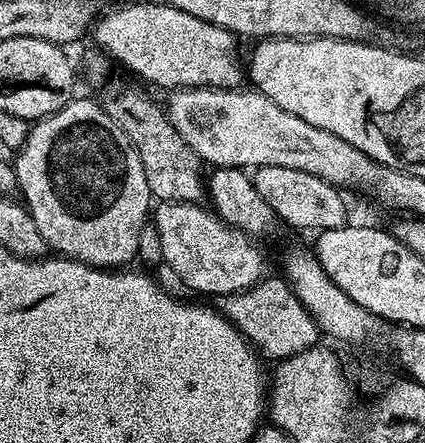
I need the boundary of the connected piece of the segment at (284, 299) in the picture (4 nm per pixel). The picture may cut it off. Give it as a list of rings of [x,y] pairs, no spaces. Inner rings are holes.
[[[267,276],[246,290],[221,295],[216,302],[218,313],[224,315],[266,360],[294,357],[320,342],[319,328],[308,308],[304,308],[296,292],[292,292],[285,277],[277,277]]]

